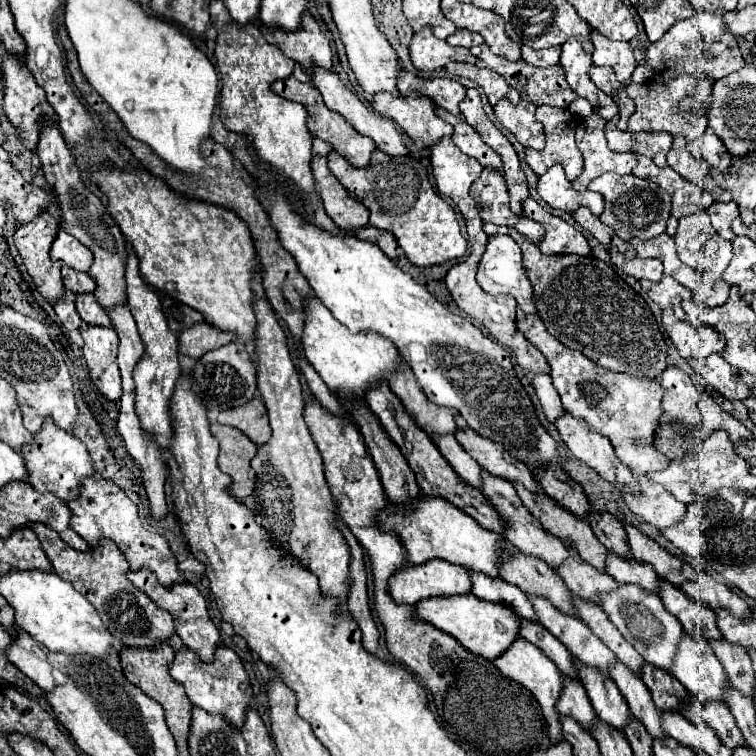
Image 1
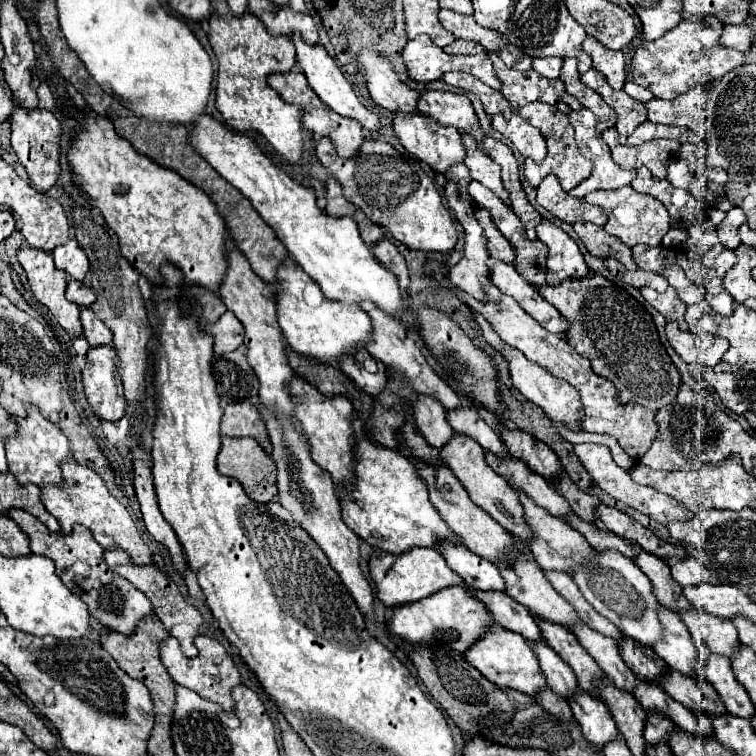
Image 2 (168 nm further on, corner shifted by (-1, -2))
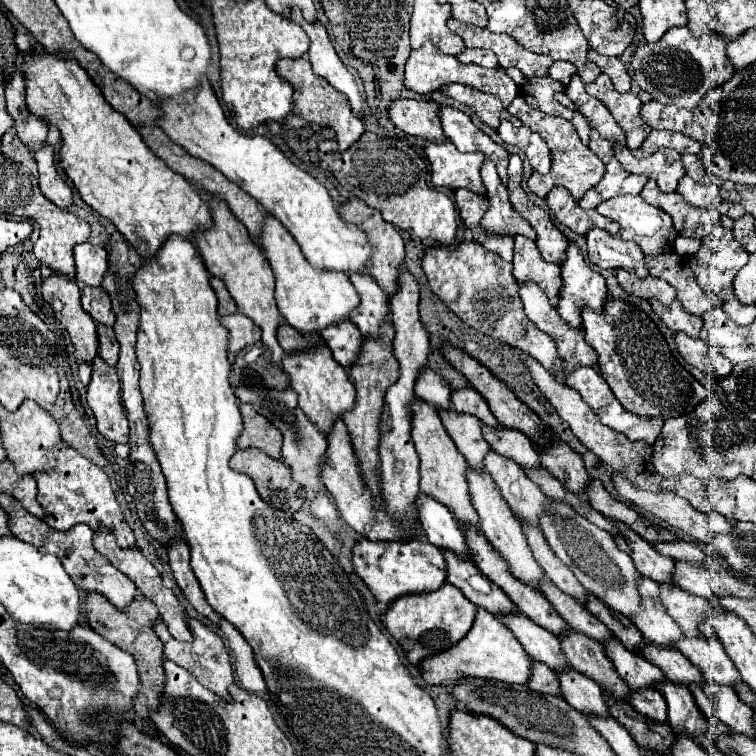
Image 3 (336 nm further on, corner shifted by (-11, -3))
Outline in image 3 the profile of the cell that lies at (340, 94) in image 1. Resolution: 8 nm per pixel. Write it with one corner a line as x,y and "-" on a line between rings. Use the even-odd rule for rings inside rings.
291,8
289,18
295,24
299,24
311,38
307,58
313,66
313,72
317,76
323,76
335,90
343,92
351,102
353,114
361,116
361,96
359,96
359,90
357,90
357,82
355,82
353,74
349,72
349,68
339,60
339,56
337,56
337,52
335,52
335,48
333,48
333,44
327,36
325,26
321,22
303,20
299,8

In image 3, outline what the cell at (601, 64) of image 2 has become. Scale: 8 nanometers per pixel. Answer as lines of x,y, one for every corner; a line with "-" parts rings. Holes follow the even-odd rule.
589,50
589,58
601,68
603,74
607,74
607,76
613,80
613,86
615,86
617,92
629,92
629,88
631,88
631,78
629,78
629,72
627,72
625,64
623,64
619,58
601,56
601,54
595,52
595,50

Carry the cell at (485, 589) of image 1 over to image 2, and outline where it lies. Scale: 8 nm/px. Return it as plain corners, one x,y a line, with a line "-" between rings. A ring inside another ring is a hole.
441,543
439,553
445,557
449,567
463,577
465,587
479,591
505,591
505,581
499,569
487,559
479,559
469,549
451,543

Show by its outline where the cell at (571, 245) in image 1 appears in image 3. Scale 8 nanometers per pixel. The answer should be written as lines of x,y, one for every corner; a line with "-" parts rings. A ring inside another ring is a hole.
571,242
567,248
567,260
561,266
561,278
563,286
557,312
569,326
581,328
581,312
585,308
599,314
603,312
603,306
609,298
605,278
585,264
583,254
575,242

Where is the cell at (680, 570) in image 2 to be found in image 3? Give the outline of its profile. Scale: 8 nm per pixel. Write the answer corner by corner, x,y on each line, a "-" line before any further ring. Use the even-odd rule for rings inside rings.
671,540
671,542
657,542
655,548
661,552
661,554
667,554
675,560
689,560
689,562
701,562
703,560
703,552
701,548
697,548
695,544
691,542
685,542
685,540

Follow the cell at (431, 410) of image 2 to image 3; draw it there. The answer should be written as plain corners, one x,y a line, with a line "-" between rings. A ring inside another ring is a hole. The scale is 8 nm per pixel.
423,368
423,376
415,382
415,396
447,410
451,406
451,388
449,384
431,368

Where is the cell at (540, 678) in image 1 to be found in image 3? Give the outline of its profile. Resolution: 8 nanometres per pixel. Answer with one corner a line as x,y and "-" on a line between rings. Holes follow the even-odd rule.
477,608
471,632
467,632
467,636
459,644
455,644
455,648
449,648
447,652
439,652
439,656
429,656
427,660
423,660
419,664
419,670
427,684
447,682
453,686
463,678
489,678
507,684
527,684
531,676
531,658
507,626
503,626
489,612
483,612
483,608

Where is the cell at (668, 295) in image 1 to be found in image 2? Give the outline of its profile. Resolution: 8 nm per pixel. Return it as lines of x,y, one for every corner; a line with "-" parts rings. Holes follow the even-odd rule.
667,287
665,293
655,293
653,289
641,289
641,295
645,297
645,301
649,301
667,321
677,321
679,327
685,331
687,321
685,321
685,303
681,303
677,291
673,291
673,287

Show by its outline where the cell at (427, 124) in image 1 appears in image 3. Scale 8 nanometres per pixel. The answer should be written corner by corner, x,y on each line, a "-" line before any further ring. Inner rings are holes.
449,140
445,144
427,142
425,154
431,162
431,182
433,186
445,186
451,190
465,188
473,194
485,196
485,186
481,182
481,166
485,162
483,152
469,152
463,154
451,144

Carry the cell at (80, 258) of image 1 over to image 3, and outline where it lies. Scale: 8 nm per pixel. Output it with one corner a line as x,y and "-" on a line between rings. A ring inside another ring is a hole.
85,242
77,244
73,252
77,264
77,282
83,282
87,286
101,286
107,272
107,250
103,246

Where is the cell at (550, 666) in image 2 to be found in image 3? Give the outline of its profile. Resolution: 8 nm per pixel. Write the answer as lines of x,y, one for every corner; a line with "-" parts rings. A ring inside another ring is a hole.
521,612
515,614
517,616
495,616
495,618
499,618
513,632
513,636
521,642
521,646
529,656
547,664
555,672
567,668
559,640
551,632
535,624
531,618
523,616

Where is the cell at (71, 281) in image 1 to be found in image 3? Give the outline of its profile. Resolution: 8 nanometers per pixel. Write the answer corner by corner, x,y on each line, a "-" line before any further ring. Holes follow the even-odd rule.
85,286
81,292
81,302
83,302
83,308
89,312
89,316
97,324
105,324
105,326
115,324
115,314
111,310
111,298
103,288

